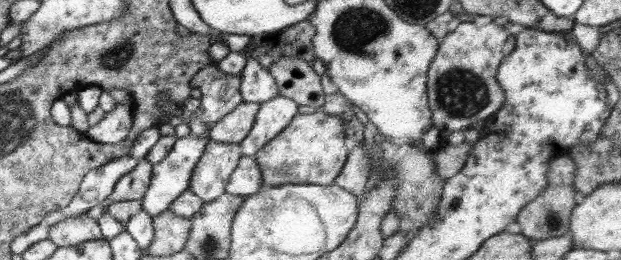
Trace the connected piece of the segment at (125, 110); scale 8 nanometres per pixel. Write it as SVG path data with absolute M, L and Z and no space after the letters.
M133 101L118 103L98 123L88 127L85 135L96 143L116 144L128 136L133 121Z

